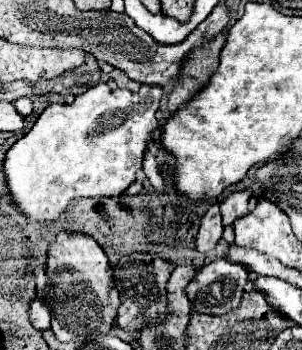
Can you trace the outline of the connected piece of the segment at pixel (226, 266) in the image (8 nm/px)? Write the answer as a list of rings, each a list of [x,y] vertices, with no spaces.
[[[216,259],[204,265],[186,285],[184,293],[196,313],[224,315],[236,309],[248,283],[248,271],[228,259]]]

